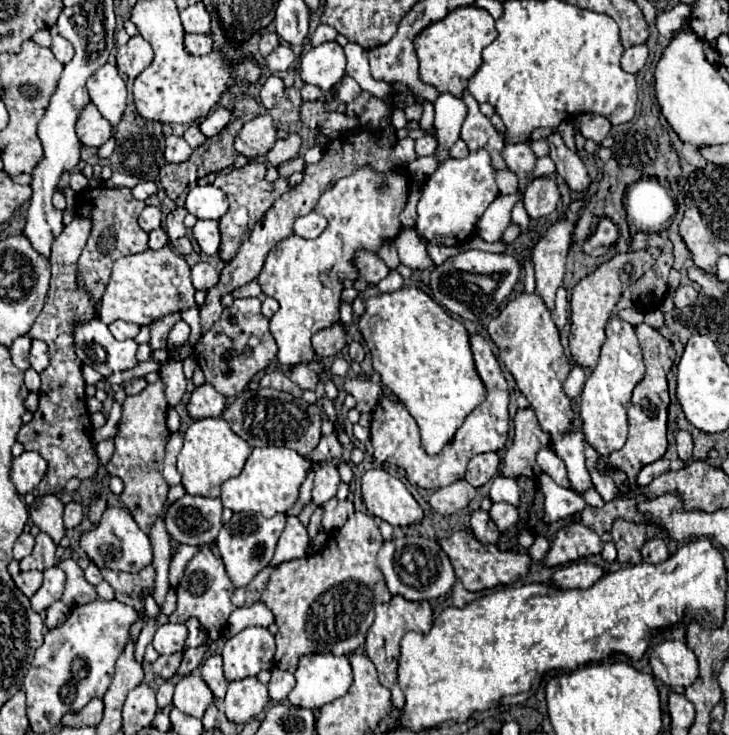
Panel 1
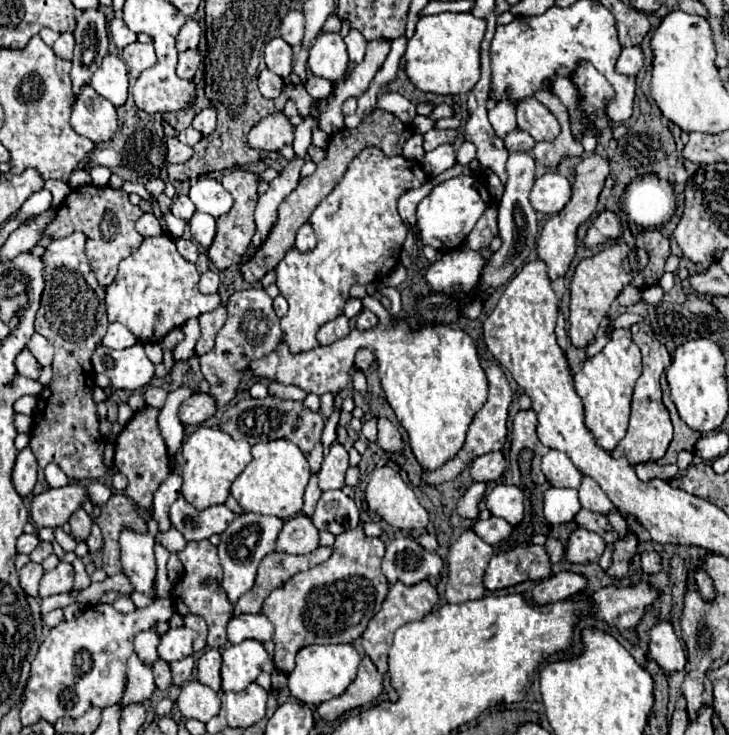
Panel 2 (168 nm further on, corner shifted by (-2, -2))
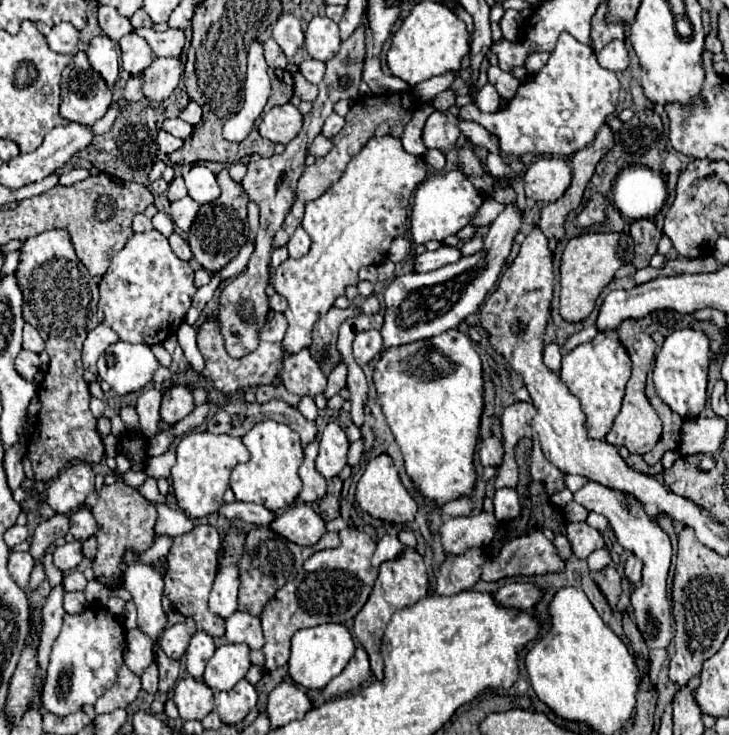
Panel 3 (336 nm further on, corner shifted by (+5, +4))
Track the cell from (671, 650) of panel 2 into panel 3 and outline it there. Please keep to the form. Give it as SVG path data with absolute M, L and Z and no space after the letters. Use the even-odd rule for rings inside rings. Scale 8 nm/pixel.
M587 482L581 490L577 490L573 494L573 500L579 502L581 506L585 506L591 512L603 514L611 528L615 530L615 536L619 540L619 544L625 550L631 550L637 558L643 560L643 580L641 584L633 590L631 594L631 606L633 606L633 618L637 622L637 628L641 630L645 642L649 648L667 648L669 642L673 640L671 634L671 606L667 600L667 574L669 574L669 564L671 564L671 542L667 538L667 534L661 530L661 526L653 520L647 518L645 510L641 508L641 504L623 492L605 488L603 484L597 482Z

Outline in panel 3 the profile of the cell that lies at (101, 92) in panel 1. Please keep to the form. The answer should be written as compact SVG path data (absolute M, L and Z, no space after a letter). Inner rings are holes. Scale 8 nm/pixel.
M95 36L89 42L87 48L87 58L89 64L93 66L93 70L105 80L105 84L109 88L115 86L117 78L119 78L119 48L117 42L113 42L107 36Z

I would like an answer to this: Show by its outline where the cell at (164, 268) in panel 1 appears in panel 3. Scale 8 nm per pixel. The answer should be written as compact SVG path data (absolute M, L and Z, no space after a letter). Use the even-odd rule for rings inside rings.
M151 230L133 234L125 248L113 256L109 270L99 282L99 292L99 322L111 326L123 342L153 346L177 332L191 308L197 288L189 262L179 260L171 250L169 240L161 232Z

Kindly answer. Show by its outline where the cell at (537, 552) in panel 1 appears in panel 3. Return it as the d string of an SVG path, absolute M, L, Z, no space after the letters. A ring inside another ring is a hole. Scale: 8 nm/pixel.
M557 534L557 536L555 536L555 540L553 540L553 546L555 546L557 556L559 556L561 560L569 560L569 558L573 556L573 552L571 552L571 544L569 544L569 540L567 540L565 536Z

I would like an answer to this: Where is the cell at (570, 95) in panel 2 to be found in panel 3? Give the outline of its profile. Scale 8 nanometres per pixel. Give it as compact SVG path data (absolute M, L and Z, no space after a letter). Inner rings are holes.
M535 52L535 54L529 56L529 60L525 62L525 68L527 68L531 74L537 74L537 72L547 64L547 58L549 58L547 52Z

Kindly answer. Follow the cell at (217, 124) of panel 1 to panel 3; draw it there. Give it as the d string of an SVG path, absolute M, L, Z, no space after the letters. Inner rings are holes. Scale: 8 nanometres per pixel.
M189 102L187 104L187 108L181 112L181 120L185 120L185 122L189 122L189 124L193 124L193 126L197 126L199 122L201 122L201 116L203 116L203 110L201 110L201 106L197 104L197 102Z

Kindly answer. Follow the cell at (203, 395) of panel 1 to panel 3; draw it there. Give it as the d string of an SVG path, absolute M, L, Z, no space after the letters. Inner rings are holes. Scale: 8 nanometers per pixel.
M177 386L177 388L167 390L163 394L161 420L167 422L169 426L177 424L179 420L183 420L193 410L195 410L195 402L193 402L193 394L187 386Z

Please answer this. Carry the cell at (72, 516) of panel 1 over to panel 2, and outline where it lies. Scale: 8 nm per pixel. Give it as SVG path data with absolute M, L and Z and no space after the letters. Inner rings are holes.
M80 508L80 510L76 510L76 512L72 514L70 526L72 526L72 536L74 536L76 540L78 540L78 538L86 540L88 534L90 534L90 528L92 528L92 518Z

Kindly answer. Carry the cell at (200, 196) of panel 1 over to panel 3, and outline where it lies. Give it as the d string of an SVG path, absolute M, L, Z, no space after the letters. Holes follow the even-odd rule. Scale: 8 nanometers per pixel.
M193 164L191 170L183 178L187 184L189 196L199 204L211 204L221 194L215 174L209 168L205 168L203 164Z

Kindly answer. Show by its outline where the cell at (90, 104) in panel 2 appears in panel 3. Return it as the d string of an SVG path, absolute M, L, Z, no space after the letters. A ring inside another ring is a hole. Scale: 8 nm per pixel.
M77 52L61 78L61 110L59 110L61 116L75 124L93 126L97 120L105 116L109 106L111 106L111 90L101 80L101 76L93 72L93 68L87 62L85 52Z

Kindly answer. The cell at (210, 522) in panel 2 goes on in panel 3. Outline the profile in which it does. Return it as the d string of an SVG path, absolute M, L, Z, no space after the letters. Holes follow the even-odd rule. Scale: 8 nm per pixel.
M233 502L233 504L223 504L219 508L219 516L227 518L227 520L241 520L241 522L249 522L249 524L261 524L267 526L275 514L271 510L267 510L261 504L247 504L247 502Z

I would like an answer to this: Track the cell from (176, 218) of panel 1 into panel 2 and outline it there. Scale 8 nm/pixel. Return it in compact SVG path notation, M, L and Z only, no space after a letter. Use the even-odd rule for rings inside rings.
M178 196L178 198L174 200L174 204L172 204L170 210L172 210L174 216L178 216L178 218L182 218L182 220L190 220L196 208L194 208L194 204L192 204L192 200L190 200L188 196Z

